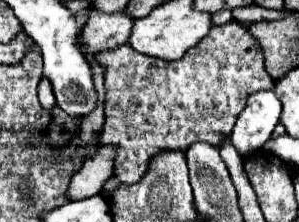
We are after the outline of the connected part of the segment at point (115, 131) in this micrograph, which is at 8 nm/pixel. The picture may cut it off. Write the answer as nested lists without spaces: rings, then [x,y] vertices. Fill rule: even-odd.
[[[231,20],[221,26],[213,26],[209,34],[189,48],[183,58],[167,62],[161,58],[151,58],[139,52],[133,52],[129,44],[109,50],[97,56],[105,64],[105,124],[99,136],[101,144],[117,146],[117,154],[113,158],[113,178],[105,182],[105,190],[101,194],[105,198],[113,196],[117,186],[129,186],[143,178],[149,170],[149,162],[163,150],[181,150],[185,152],[191,142],[209,142],[219,148],[225,138],[231,136],[233,124],[241,110],[247,104],[247,98],[257,90],[273,90],[275,80],[267,74],[263,66],[263,54],[259,42],[249,34],[247,26]]]

